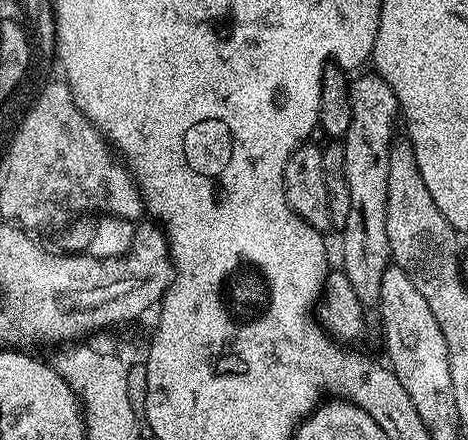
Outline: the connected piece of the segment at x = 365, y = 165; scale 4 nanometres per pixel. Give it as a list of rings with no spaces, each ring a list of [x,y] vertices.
[[[376,75],[361,77],[349,85],[351,103],[350,129],[345,133],[345,178],[351,191],[351,211],[341,233],[341,265],[361,304],[376,306],[381,299],[383,271],[389,268],[389,240],[387,239],[387,175],[391,167],[393,116],[399,113],[395,91]]]

